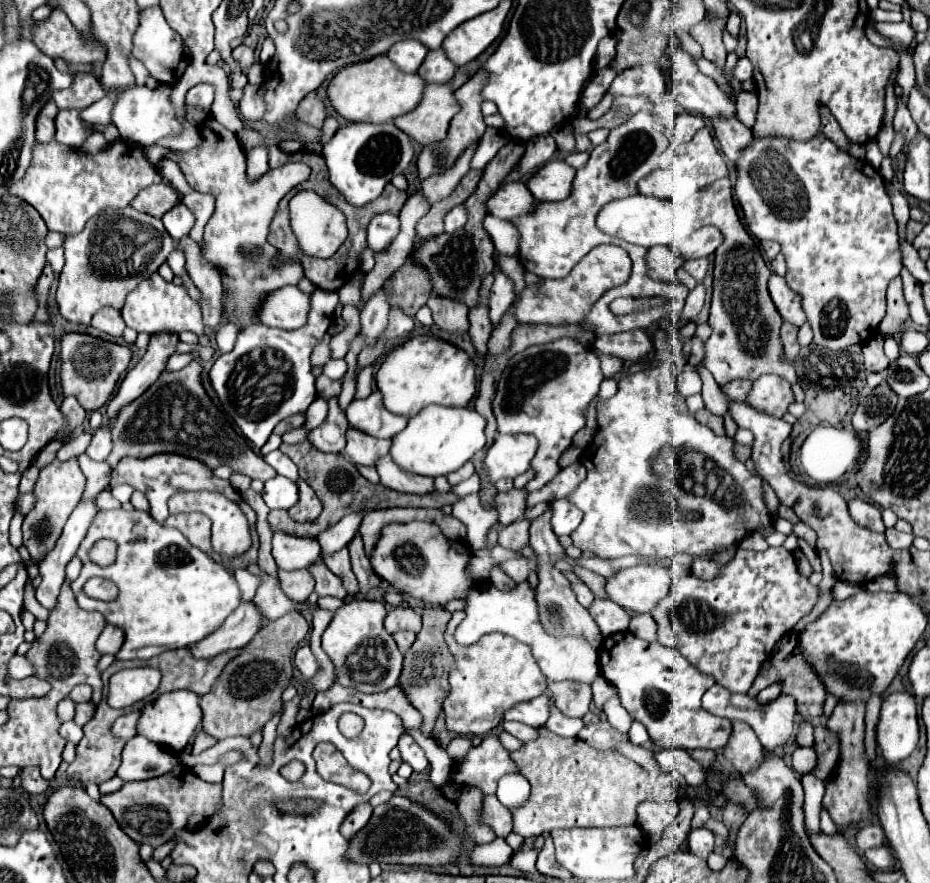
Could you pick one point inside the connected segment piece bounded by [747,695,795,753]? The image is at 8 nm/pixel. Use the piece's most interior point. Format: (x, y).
(774, 733)

